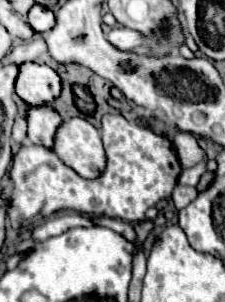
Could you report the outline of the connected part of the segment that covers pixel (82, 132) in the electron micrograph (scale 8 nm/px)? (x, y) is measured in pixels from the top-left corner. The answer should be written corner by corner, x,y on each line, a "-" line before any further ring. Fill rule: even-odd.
71,117
63,121
53,139
53,151
57,157
75,169
81,177
97,177
105,169
105,151
99,131
83,117

